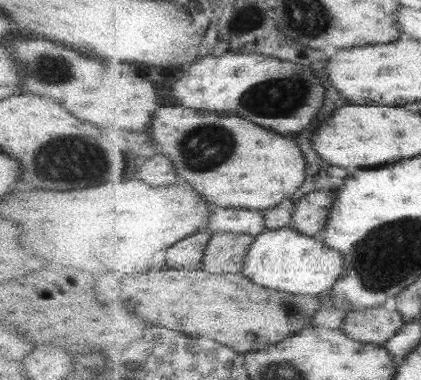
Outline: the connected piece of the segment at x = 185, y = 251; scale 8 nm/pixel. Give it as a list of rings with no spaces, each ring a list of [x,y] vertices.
[[[203,230],[192,234],[166,250],[166,262],[177,270],[196,271],[202,268],[202,260],[207,243],[212,239],[211,230]]]

